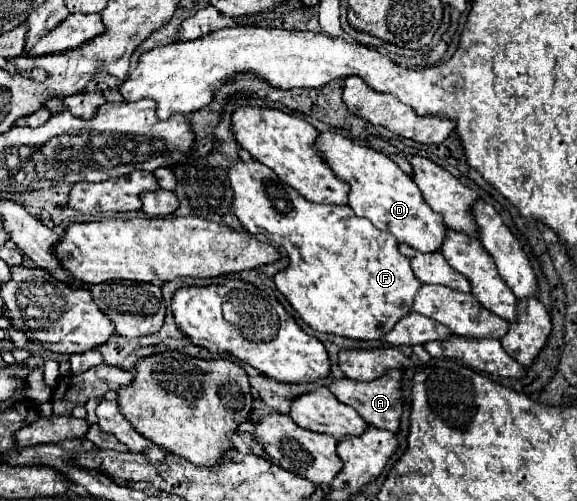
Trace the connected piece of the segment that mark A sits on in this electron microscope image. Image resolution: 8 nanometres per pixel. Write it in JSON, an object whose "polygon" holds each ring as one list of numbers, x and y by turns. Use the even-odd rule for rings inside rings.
{"polygon":[[391,370,387,374,383,374,379,380,371,380,371,382,359,382,359,380,351,380,351,378,341,378,341,380,333,380,331,384,327,384,327,388,335,394,335,398,343,404,349,404,351,408,355,408,363,420,375,428,385,428,391,432,399,430,399,416,401,416,401,370]]}

